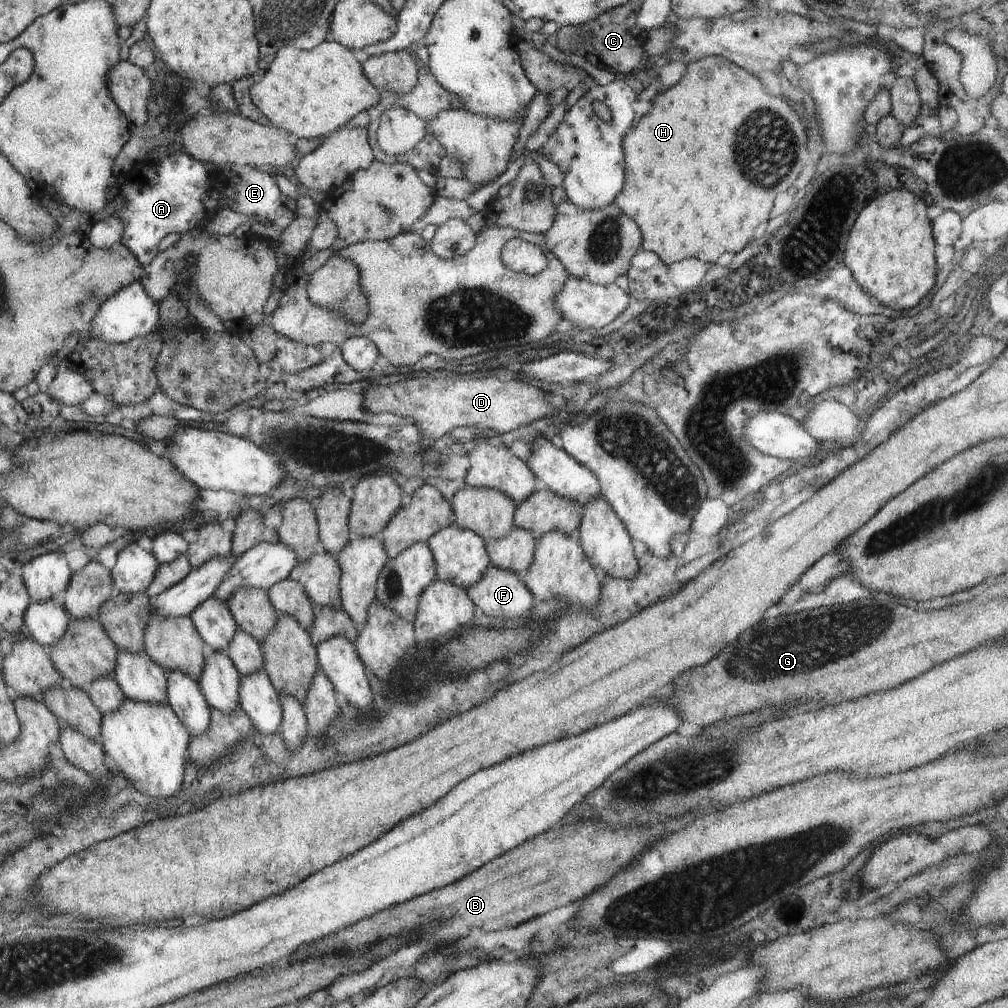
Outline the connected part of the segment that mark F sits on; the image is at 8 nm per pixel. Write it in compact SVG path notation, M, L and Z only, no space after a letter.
M492 564L486 570L486 574L482 576L482 580L478 584L468 586L466 590L476 609L488 618L492 618L495 626L503 626L504 622L512 622L512 620L524 620L532 612L533 595L526 588L519 575L508 572L504 568L496 568Z

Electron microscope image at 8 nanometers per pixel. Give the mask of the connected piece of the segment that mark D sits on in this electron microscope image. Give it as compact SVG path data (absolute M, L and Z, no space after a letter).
M472 374L454 378L413 377L389 385L371 383L365 387L362 384L356 387L356 391L364 396L362 408L366 413L394 414L414 423L420 430L424 448L457 427L482 426L499 435L558 412L558 408L548 404L540 386L532 386L529 380L521 378L503 381L498 377Z

